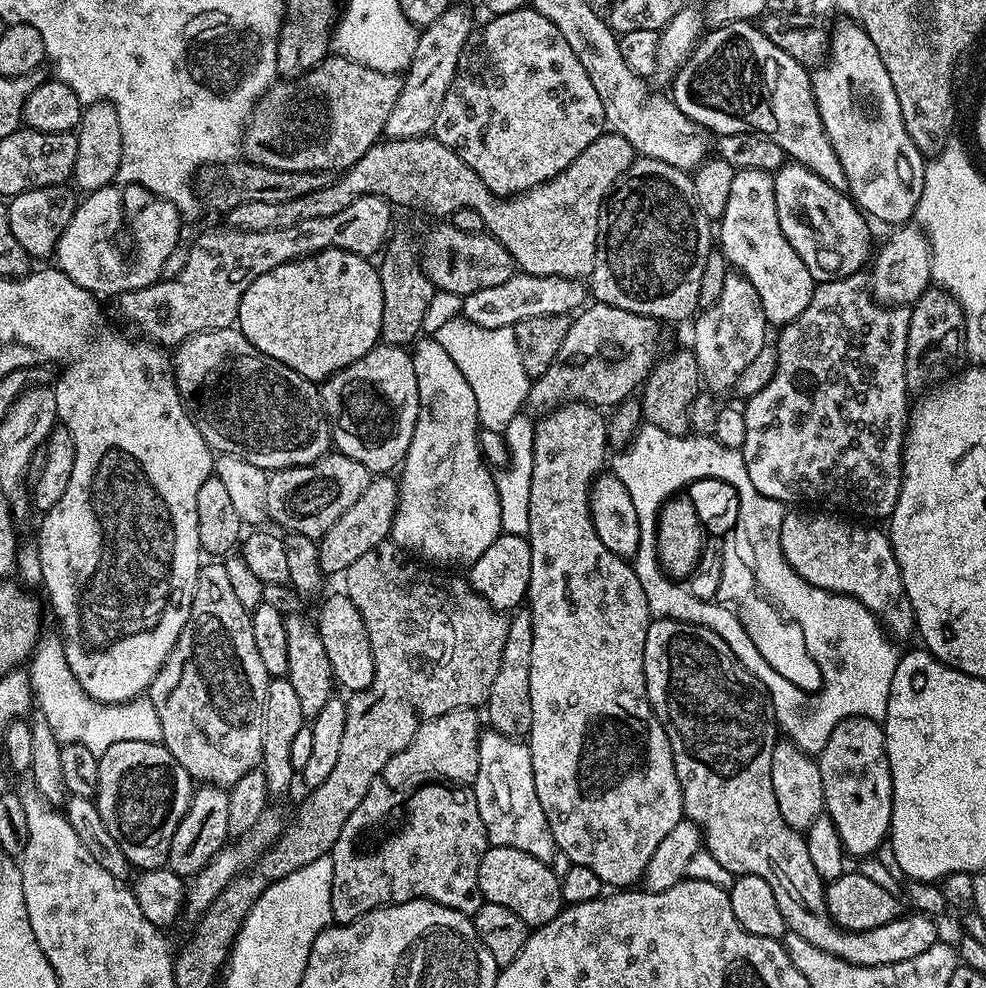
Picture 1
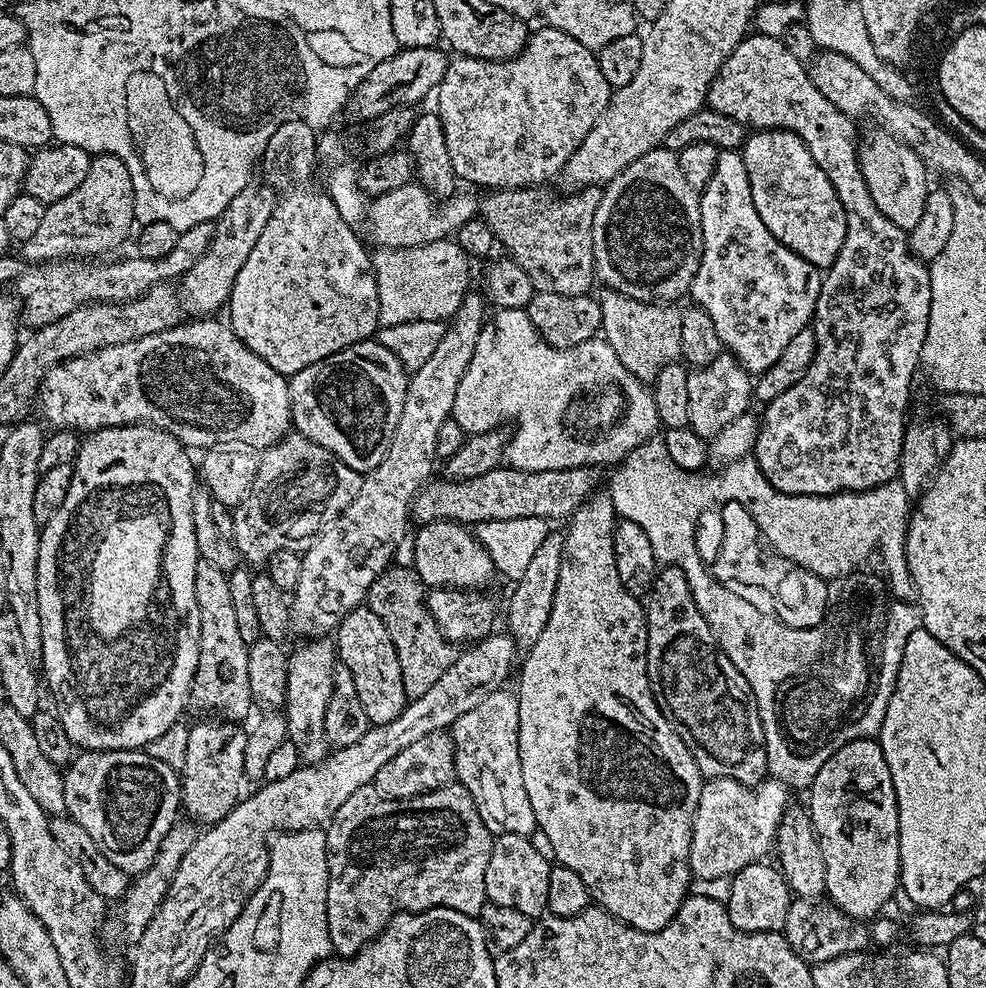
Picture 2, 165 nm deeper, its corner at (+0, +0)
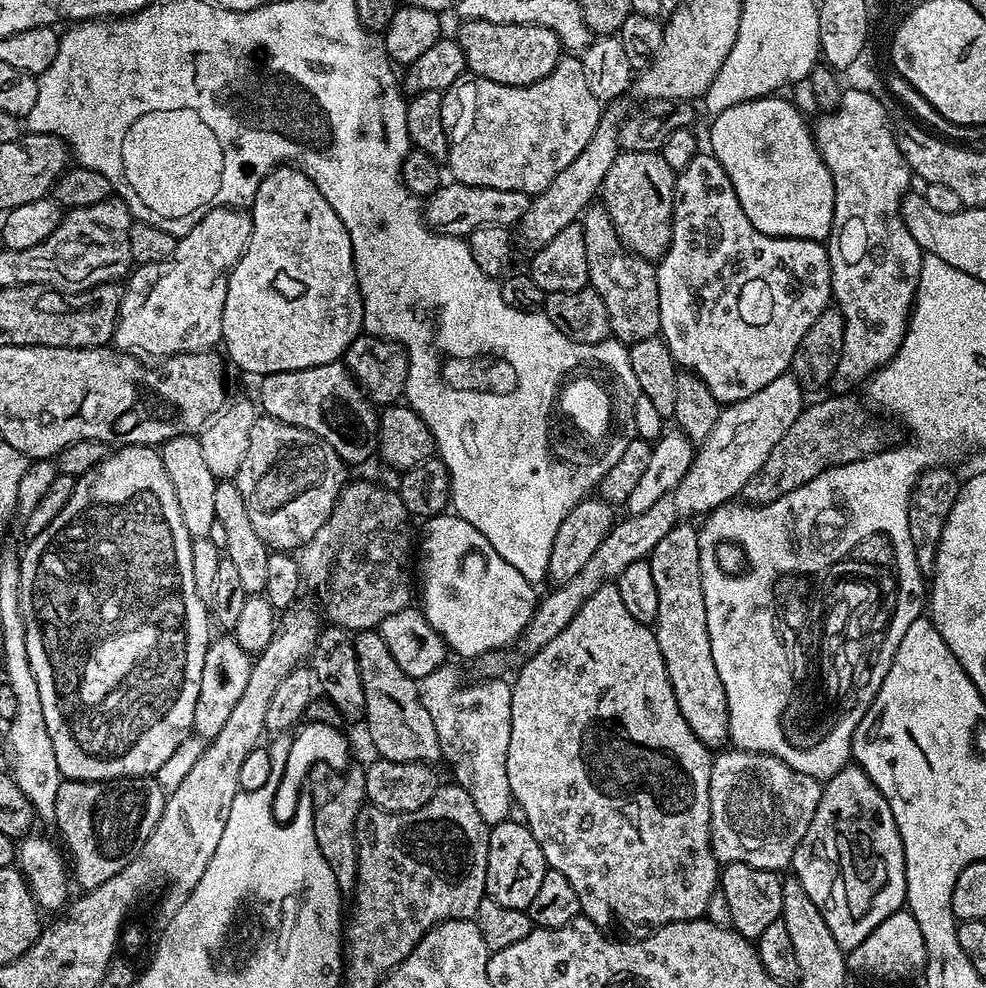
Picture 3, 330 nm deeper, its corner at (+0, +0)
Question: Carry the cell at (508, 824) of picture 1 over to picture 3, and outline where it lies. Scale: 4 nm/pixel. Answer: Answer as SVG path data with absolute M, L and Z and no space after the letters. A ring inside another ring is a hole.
M448 662L441 664L438 670L426 674L426 678L419 681L420 701L422 702L422 706L426 706L431 720L434 721L434 730L438 730L438 742L440 743L440 754L443 763L448 763L456 771L456 776L454 776L455 783L467 790L470 794L470 802L474 802L474 807L478 809L478 814L482 814L482 818L486 823L490 826L493 824L501 824L502 821L509 819L514 803L512 791L510 790L510 778L506 778L506 750L510 746L510 702L512 701L512 686L507 679L504 681L502 680L503 678L484 678L478 682L481 684L468 684L464 688L464 680L460 677L459 670L451 668L450 664Z

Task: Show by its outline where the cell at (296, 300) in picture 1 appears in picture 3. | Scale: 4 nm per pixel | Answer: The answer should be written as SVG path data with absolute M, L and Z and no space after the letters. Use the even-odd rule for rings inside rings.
M281 166L272 169L272 173L262 178L262 182L256 191L256 197L250 205L252 214L252 229L248 244L240 255L240 261L232 267L228 275L228 289L226 290L226 306L222 310L222 348L228 351L227 359L237 364L244 372L253 372L256 378L263 378L275 372L289 372L290 370L302 370L313 368L323 364L337 363L343 357L344 351L362 334L364 326L364 303L360 287L356 281L356 267L354 266L354 254L350 246L350 234L346 234L346 226L338 214L334 214L334 206L322 198L322 190L314 186L314 182L305 172L291 166Z

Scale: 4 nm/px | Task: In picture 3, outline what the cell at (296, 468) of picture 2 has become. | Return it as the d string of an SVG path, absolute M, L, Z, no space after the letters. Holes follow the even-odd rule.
M260 414L254 426L250 426L246 456L234 479L238 490L242 490L246 511L250 513L250 522L254 522L254 530L258 530L258 538L272 550L299 550L332 517L336 500L346 483L344 471L344 461L325 440L293 424Z

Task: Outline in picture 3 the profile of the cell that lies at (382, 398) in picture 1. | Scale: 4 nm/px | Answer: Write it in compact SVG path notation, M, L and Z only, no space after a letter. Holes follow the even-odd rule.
M343 363L323 364L313 368L302 370L290 370L289 372L275 372L263 377L259 381L260 400L259 407L263 415L273 416L275 420L281 420L287 424L298 426L302 430L312 432L318 438L322 438L340 455L345 465L364 464L378 448L378 412L371 400L364 394L363 388L357 384L351 372Z

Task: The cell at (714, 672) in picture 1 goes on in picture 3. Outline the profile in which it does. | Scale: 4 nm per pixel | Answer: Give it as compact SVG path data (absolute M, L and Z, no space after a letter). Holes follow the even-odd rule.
M695 523L675 524L650 554L654 586L658 586L658 614L654 631L658 650L662 650L662 658L670 674L670 686L674 686L674 698L678 698L678 710L682 710L682 718L686 718L690 730L694 730L707 748L720 750L730 740L728 703L722 678L718 678L718 666L714 666L712 657L706 626L706 602L702 594L700 533L697 525L692 524Z

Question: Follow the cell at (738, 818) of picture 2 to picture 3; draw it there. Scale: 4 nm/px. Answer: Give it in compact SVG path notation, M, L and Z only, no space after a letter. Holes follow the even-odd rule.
M724 750L712 761L710 770L710 834L717 861L725 864L745 864L779 873L792 863L792 855L814 819L821 794L821 781L802 774L778 757L765 752Z

